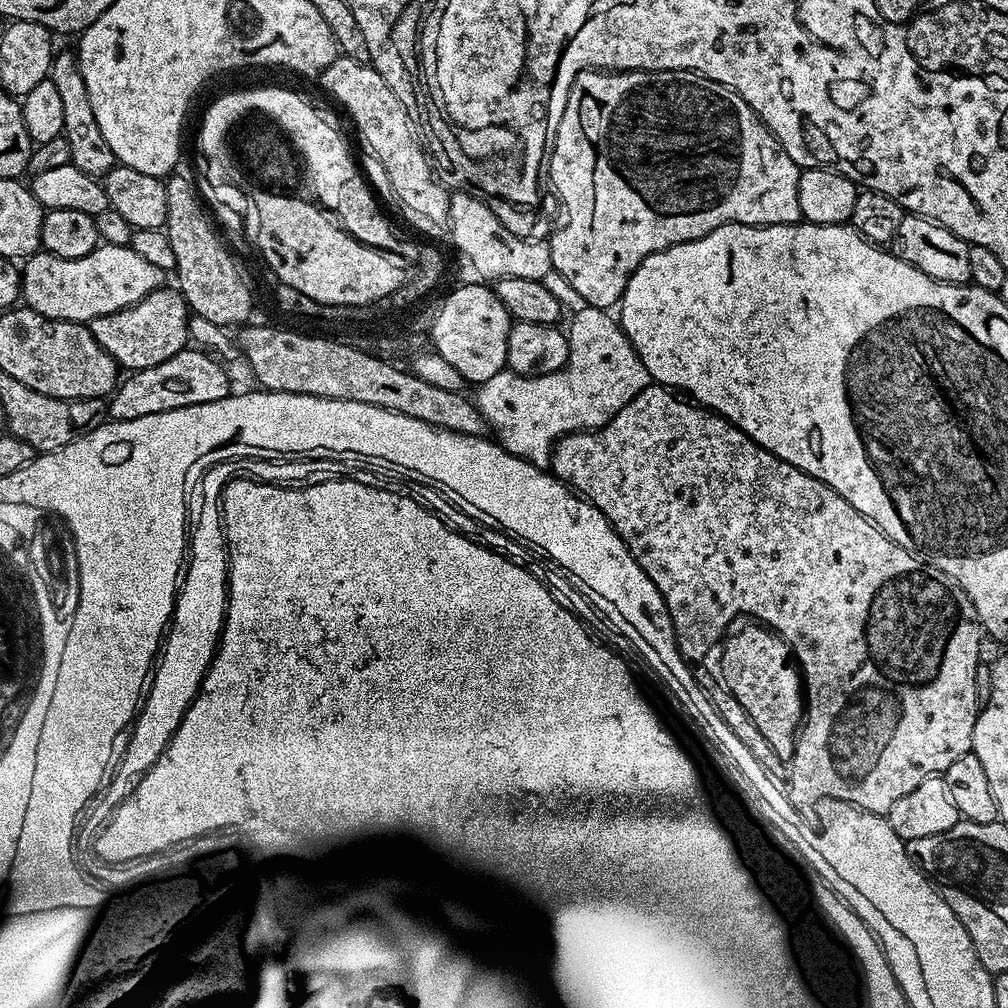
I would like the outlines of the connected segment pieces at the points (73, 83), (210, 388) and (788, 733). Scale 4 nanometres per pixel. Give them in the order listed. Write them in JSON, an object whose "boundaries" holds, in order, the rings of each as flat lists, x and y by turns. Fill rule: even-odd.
{"boundaries":[[[57,51,52,58,50,79,58,86,58,94,62,94,62,114,64,115,63,135,68,136,68,152,71,163,86,174,100,178,112,168,117,167,118,161,114,150,110,150,110,142,106,142,102,130,98,130,98,118,94,118,94,110,90,106,90,94,86,94,86,82,80,73,80,61,77,53]],[[185,350,158,362,158,366,141,368,117,383,106,404,106,412,112,420,146,418,146,414,162,414,166,410,178,410,186,406,198,406,202,402,218,402,229,396,227,367,215,355,204,350]],[[773,629,769,631,744,630,738,638,728,642,728,654,734,654,738,664,738,696,746,706,747,716,755,728,770,743,774,752,785,762,794,754,794,734,802,720,804,696,802,680,790,656,787,644],[734,650,734,652,732,652]]]}

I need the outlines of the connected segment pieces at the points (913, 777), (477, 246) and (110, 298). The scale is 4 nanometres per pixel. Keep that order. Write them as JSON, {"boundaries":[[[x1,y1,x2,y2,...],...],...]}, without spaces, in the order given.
{"boundaries":[[[655,382,649,383,637,396,630,398,630,402,620,405,620,409,613,412,601,428,572,430,559,437,551,445,547,471,563,487,600,513,600,517,628,547,636,563,660,589,664,609,668,611,668,622,672,625,672,639,676,642,689,639,693,643,705,637,704,628,708,628,708,624,712,624,712,620,716,620,716,616,720,616,720,612,728,609,728,604,737,598,750,598,755,609,760,609,769,617,777,616,800,639,816,671,816,684,820,687,820,713,816,716,812,737,804,744,800,769,797,767,794,772,794,789,798,795,808,800,840,800,836,802,843,802,849,808,891,818,896,808,902,806,902,802,906,802,906,798,910,798,918,786,943,778,959,760,973,751,982,719,976,679,982,670,980,647,986,644,984,629,980,627,974,606,949,576,943,576,927,560,902,547,830,481,816,476,809,468,794,466,794,462,786,462,770,454,770,450,758,446,758,442,751,440,724,416,691,399,681,398,675,391]],[[467,190,457,191,448,202,446,224,452,227,452,240,457,250,484,276,542,280,546,272,553,269,551,247,545,241,543,244,537,238,515,236,506,230,496,213,479,195]],[[101,243,99,248,86,254,86,258,58,258,43,250,33,252,23,261,20,290,23,303,47,320,87,322,96,316,105,316,117,312,119,308,129,308,131,304,137,304,142,298,146,298,146,294,161,287,165,280,166,274,163,270,158,266,150,266,150,262,146,262,146,258,141,258,132,247,123,248]]]}

